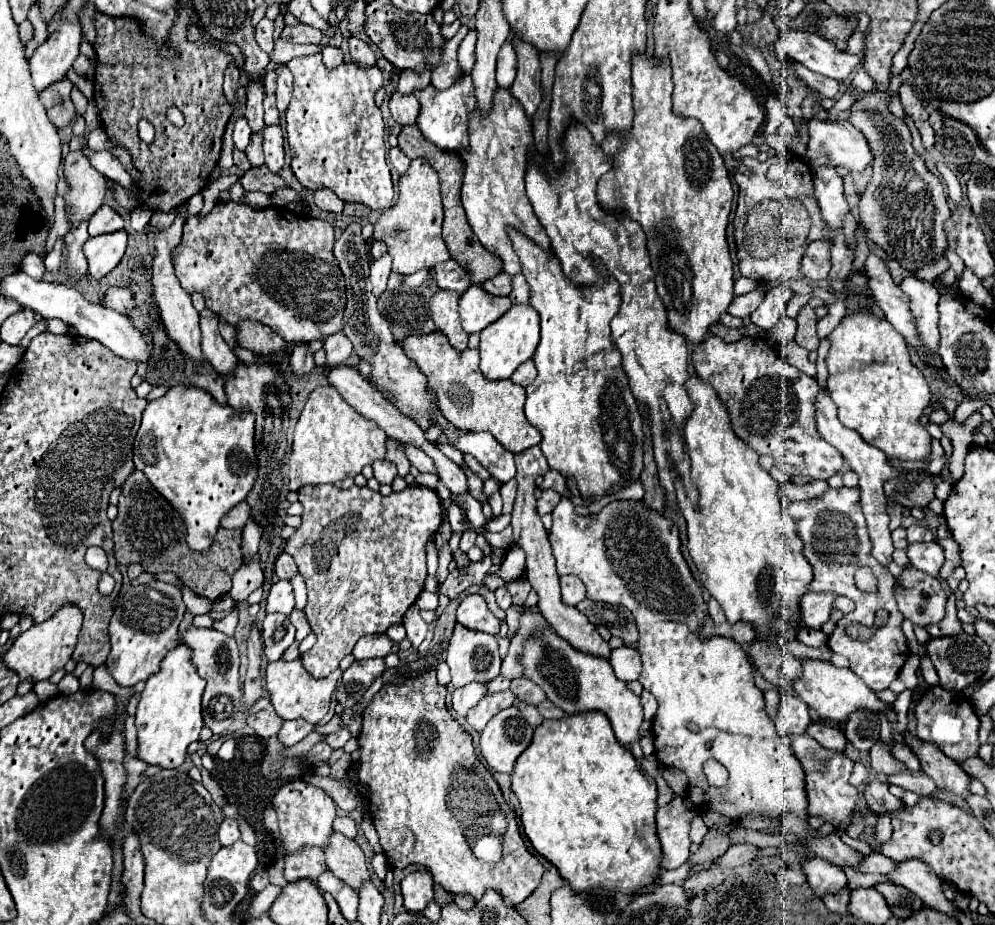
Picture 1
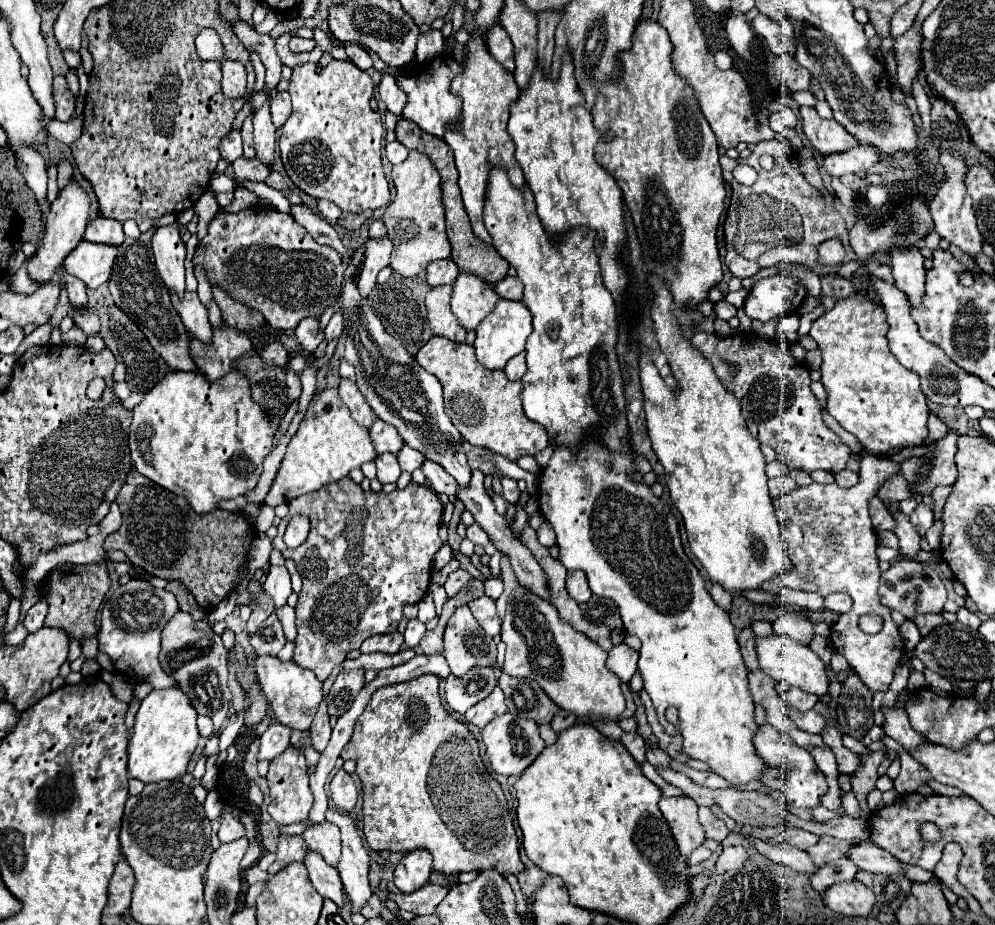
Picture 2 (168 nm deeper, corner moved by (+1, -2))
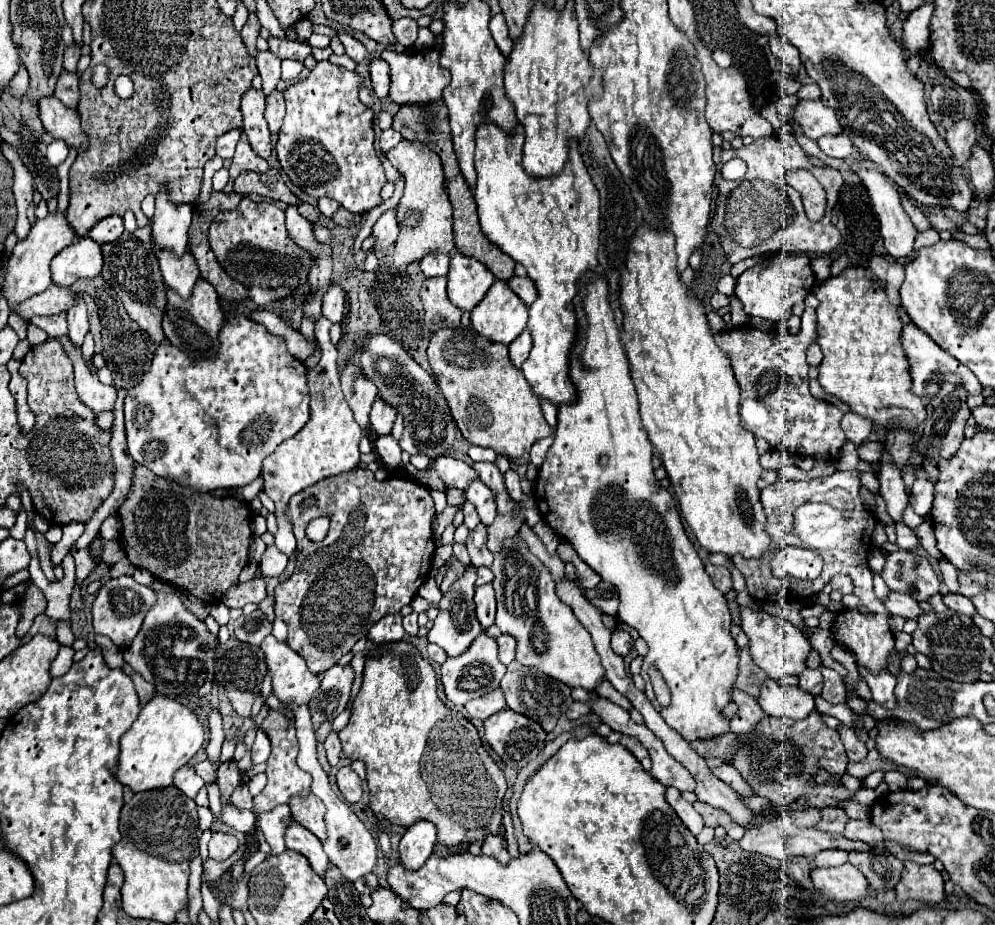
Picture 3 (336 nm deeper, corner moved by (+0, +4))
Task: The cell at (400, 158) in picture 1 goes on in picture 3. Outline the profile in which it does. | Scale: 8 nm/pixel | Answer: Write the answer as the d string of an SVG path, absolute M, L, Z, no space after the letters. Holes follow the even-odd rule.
M388 128L388 130L382 130L382 132L380 132L380 138L378 138L378 140L380 140L380 150L386 152L386 150L394 148L396 142L402 140L402 136L400 136L400 132L396 132L394 128Z

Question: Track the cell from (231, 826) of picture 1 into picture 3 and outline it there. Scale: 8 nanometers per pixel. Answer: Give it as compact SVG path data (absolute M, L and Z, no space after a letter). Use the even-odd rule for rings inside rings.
M228 804L228 806L222 808L222 820L230 828L234 828L236 832L242 832L242 834L248 834L256 826L256 816L252 812L240 810L240 808L232 806L232 804Z

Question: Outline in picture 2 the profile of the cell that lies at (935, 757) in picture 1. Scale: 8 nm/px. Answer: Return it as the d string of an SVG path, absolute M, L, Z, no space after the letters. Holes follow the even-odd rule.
M883 708L883 714L885 714L885 724L883 724L885 734L889 738L893 738L895 742L899 742L905 750L913 752L915 748L919 748L919 746L923 746L927 742L927 740L923 740L923 736L919 736L911 728L905 710L901 710L901 708L895 708L895 710Z

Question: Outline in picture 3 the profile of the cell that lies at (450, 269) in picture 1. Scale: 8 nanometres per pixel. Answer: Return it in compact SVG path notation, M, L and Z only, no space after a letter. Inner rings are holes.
M434 252L434 254L428 254L420 260L420 268L422 268L422 274L426 278L432 278L432 276L446 276L448 274L448 266L450 266L450 256L446 254L440 254L440 252Z

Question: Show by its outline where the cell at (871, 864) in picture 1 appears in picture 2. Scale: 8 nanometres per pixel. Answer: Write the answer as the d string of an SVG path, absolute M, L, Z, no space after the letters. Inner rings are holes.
M841 858L837 862L829 862L829 864L821 866L817 874L813 874L813 878L811 878L813 890L817 894L823 894L827 888L831 888L831 884L845 882L845 880L855 880L857 870L859 868L847 858Z

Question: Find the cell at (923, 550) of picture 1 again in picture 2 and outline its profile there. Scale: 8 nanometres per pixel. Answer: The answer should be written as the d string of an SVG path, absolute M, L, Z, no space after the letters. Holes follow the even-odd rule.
M903 512L895 514L895 522L897 522L895 534L899 536L901 552L903 552L907 558L913 560L913 558L921 552L921 536L919 536L919 534L915 532L915 528L911 526L909 516L905 516Z

